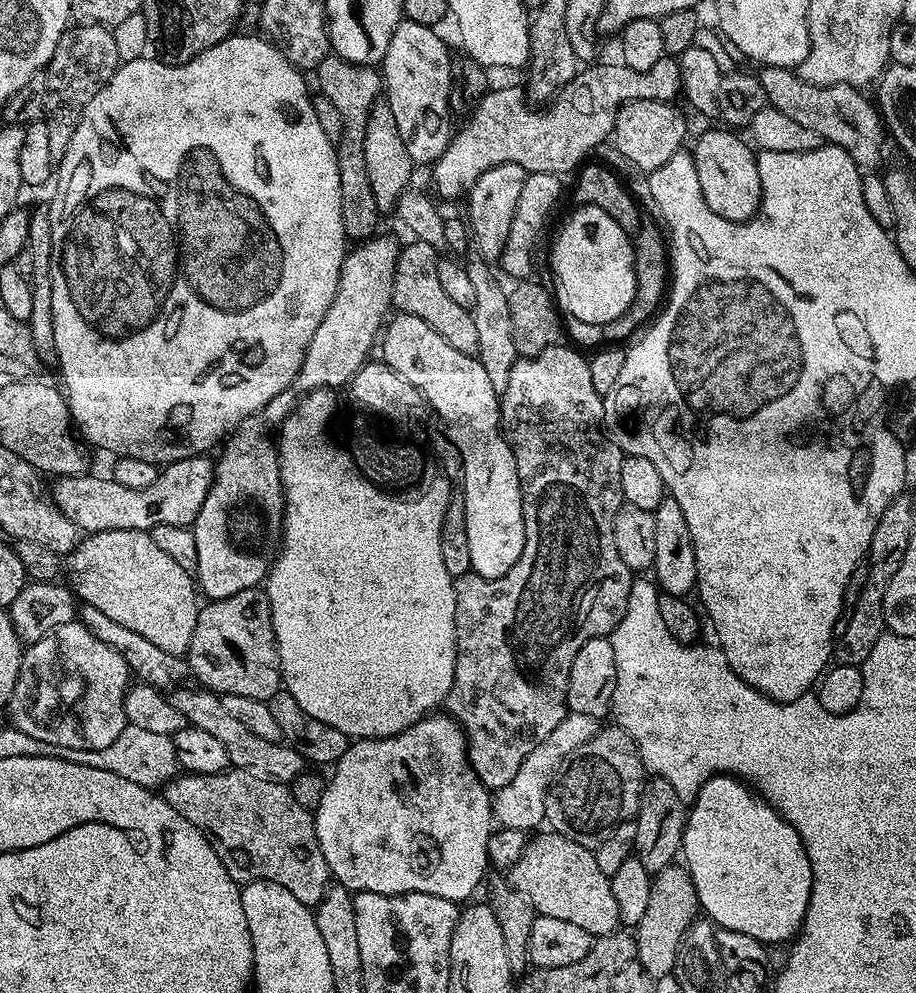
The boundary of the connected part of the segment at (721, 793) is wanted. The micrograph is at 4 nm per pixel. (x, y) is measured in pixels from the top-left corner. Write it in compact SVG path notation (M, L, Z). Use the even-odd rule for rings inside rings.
M713 774L700 785L686 812L683 856L703 915L713 925L742 932L765 946L791 941L799 933L812 893L812 867L804 843L794 826L743 779Z

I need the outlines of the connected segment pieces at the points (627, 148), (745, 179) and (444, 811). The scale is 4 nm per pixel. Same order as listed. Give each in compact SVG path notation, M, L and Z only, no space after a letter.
M629 100L616 113L616 148L644 174L666 166L666 162L670 162L670 158L674 158L674 154L685 147L684 135L688 132L688 124L676 106L667 100Z
M724 131L728 132L704 132L697 138L694 151L696 182L702 198L706 198L706 206L710 206L714 214L733 222L743 222L760 211L760 201L764 195L758 156L748 149L747 139L739 140L735 131Z
M429 714L417 724L411 724L406 730L393 736L384 736L381 740L357 739L349 743L346 754L342 754L342 758L337 760L331 769L332 780L330 776L324 786L322 802L314 809L316 837L320 843L320 853L324 855L324 860L328 863L329 873L345 888L356 892L378 892L380 894L426 892L447 900L463 902L479 886L484 871L490 868L487 844L494 831L494 817L489 789L485 788L473 775L469 765L465 734L460 725L451 715L436 715L440 714Z

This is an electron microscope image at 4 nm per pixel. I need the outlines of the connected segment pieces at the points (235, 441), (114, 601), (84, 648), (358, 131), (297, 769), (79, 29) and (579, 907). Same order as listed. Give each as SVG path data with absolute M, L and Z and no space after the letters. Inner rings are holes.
M291 391L283 392L282 394L278 394L275 396L269 404L260 409L259 412L254 416L248 416L237 426L236 429L223 441L222 447L224 449L220 452L220 461L217 459L214 464L214 479L212 481L212 485L208 488L208 493L206 494L206 498L202 502L202 506L200 507L200 512L196 516L196 520L194 523L190 525L190 531L192 534L192 538L196 543L196 562L194 565L194 576L198 581L198 588L201 593L204 592L208 595L207 599L209 601L221 600L222 598L228 598L233 596L234 594L238 594L242 590L246 590L247 588L256 588L257 585L267 577L268 570L270 567L269 557L264 557L264 548L260 543L264 540L264 531L267 528L272 528L279 523L279 520L282 516L283 509L283 488L280 485L280 458L278 455L277 445L274 443L273 437L272 440L268 435L273 435L274 429L281 423L283 417L288 416L289 413L292 412L294 407L294 399L292 400L293 393Z
M131 528L85 535L67 553L66 572L67 568L67 583L84 604L102 610L106 618L114 618L118 626L142 634L171 656L187 653L196 625L198 588L189 569L174 562L147 531Z
M76 618L57 628L54 640L60 643L60 652L64 655L69 670L77 672L84 679L84 701L79 701L78 704L82 710L82 719L94 726L99 726L94 732L97 741L102 742L103 746L110 746L114 738L118 738L120 729L127 728L130 723L124 709L124 695L130 687L128 663L124 661L122 653L106 646L106 642L99 640L85 624L80 623ZM106 724L116 725L110 728Z
M329 54L314 69L314 76L324 91L323 99L332 104L340 115L340 131L338 143L335 145L338 174L340 175L340 205L342 206L342 222L344 235L349 241L364 242L376 231L376 223L382 216L382 210L374 202L374 190L370 188L370 174L366 170L366 122L382 92L382 76L373 65L355 64L335 54Z
M200 690L190 704L190 708L185 711L185 719L193 727L206 730L208 734L217 738L218 742L223 743L231 767L258 773L269 779L276 779L280 783L289 783L305 769L306 762L297 751L282 742L259 738L258 734L251 733L238 719L231 718L230 714L223 709L220 699L215 693Z
M80 22L69 27L62 34L46 69L50 93L50 107L47 109L46 116L50 130L50 158L53 162L63 161L70 135L70 124L56 119L59 116L79 117L90 102L90 98L94 98L94 94L98 94L107 86L121 63L111 27Z
M544 832L527 841L524 852L510 867L510 883L532 903L541 916L562 918L582 926L594 938L610 935L621 927L618 902L614 902L612 882L602 874L591 847L567 840L560 832Z

